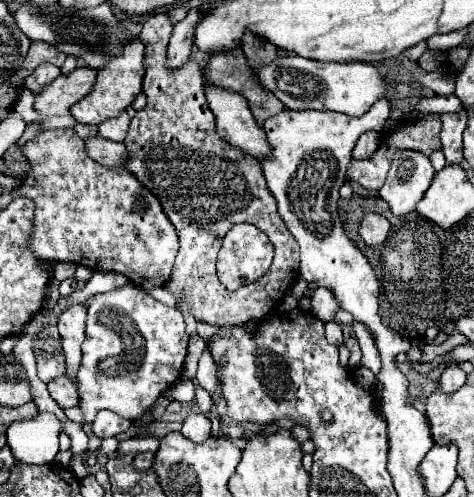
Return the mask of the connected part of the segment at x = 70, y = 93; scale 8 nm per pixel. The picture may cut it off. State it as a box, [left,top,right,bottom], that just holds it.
[34,69,96,117]

